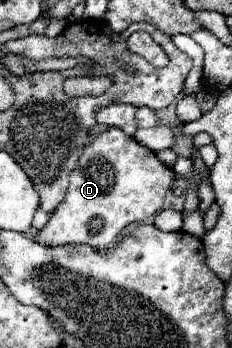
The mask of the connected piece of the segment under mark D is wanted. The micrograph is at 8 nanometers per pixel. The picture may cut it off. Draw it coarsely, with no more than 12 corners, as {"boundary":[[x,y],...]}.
{"boundary":[[117,127],[69,175],[43,245],[107,251],[175,173]]}

